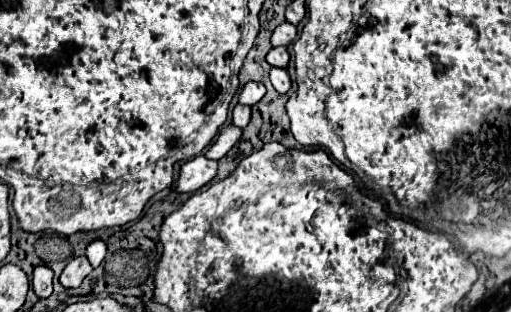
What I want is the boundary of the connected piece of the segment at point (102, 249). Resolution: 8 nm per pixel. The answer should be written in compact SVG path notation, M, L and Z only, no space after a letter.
M95 239L95 241L87 247L87 259L91 261L93 267L99 267L101 261L105 259L105 255L107 255L107 245L105 245L105 241L101 241L101 239Z

